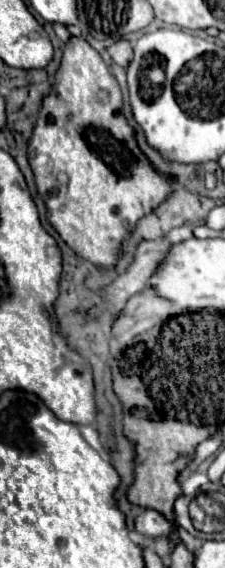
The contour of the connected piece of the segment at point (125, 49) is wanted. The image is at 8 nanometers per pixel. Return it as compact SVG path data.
M117 40L115 44L109 46L109 54L113 58L115 64L127 68L129 66L129 60L133 60L133 48L127 40Z

